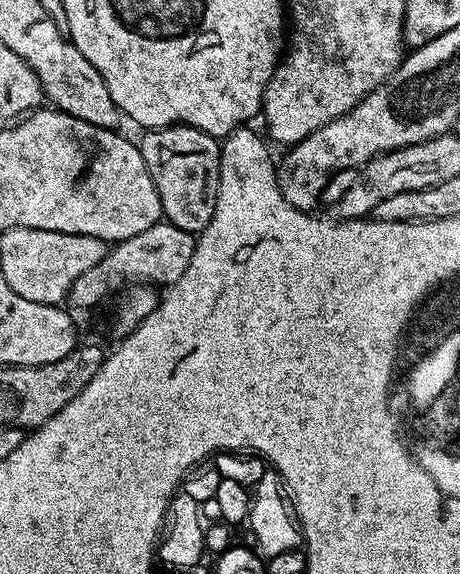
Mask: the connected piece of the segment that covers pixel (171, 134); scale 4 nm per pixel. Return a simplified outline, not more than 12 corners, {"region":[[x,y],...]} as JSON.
{"region":[[184,125],[139,139],[164,222],[215,217],[221,143]]}

